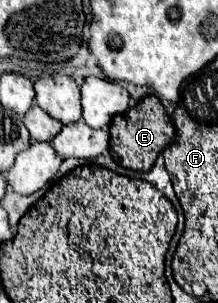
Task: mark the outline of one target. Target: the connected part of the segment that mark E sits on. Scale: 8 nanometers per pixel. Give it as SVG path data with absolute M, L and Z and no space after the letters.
M148 95L138 101L136 107L128 109L122 115L116 115L110 123L110 151L118 165L132 171L150 171L156 157L172 143L176 137L176 129L164 111L160 99L156 95Z

